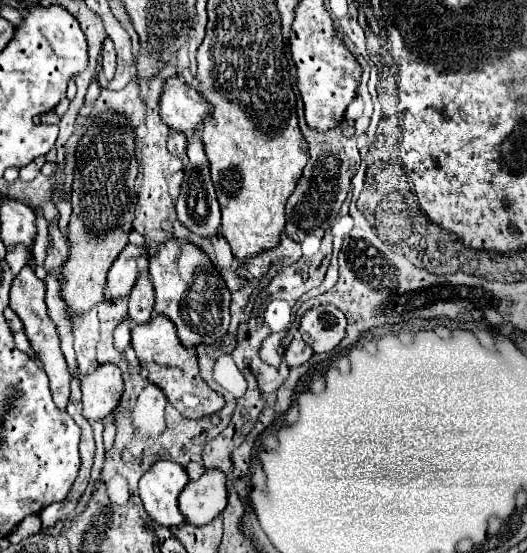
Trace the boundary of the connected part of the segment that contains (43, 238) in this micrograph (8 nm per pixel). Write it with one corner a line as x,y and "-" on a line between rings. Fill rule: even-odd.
37,216
37,236
33,240
33,260
35,260
35,274
45,280
45,250
49,244
49,234
47,234
47,220
43,216

